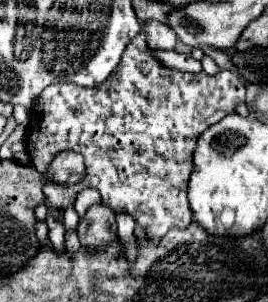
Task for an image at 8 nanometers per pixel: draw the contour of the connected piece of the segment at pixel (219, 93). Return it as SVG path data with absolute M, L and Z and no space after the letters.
M145 29L129 43L129 47L125 49L123 57L121 57L121 63L117 65L117 71L113 71L113 75L109 75L109 79L105 83L101 83L101 87L95 87L95 89L81 89L73 83L61 83L61 85L51 85L47 87L41 97L37 99L37 103L33 105L31 109L31 117L29 117L29 137L27 137L27 153L31 157L31 163L37 171L45 171L47 165L53 161L53 157L61 151L77 151L85 157L85 167L87 167L87 175L85 179L81 179L81 183L77 185L71 185L71 187L57 187L57 185L47 185L45 187L45 197L47 201L51 203L53 209L57 211L65 211L67 205L73 205L77 195L83 191L83 189L97 189L101 193L101 203L105 203L105 207L111 207L113 211L117 213L129 213L137 225L143 227L145 235L149 241L153 241L155 245L163 239L163 235L171 229L185 229L193 223L193 213L191 213L191 207L189 207L189 199L187 199L187 183L189 183L189 175L191 175L191 169L193 169L193 149L195 149L195 141L197 137L209 129L211 125L215 125L219 119L235 113L235 107L245 103L245 97L247 97L247 89L243 85L243 81L233 75L231 71L219 71L217 75L207 75L205 71L193 75L193 73L185 73L185 71L177 71L177 69L171 69L171 67L165 67L149 49L149 45L145 43Z

